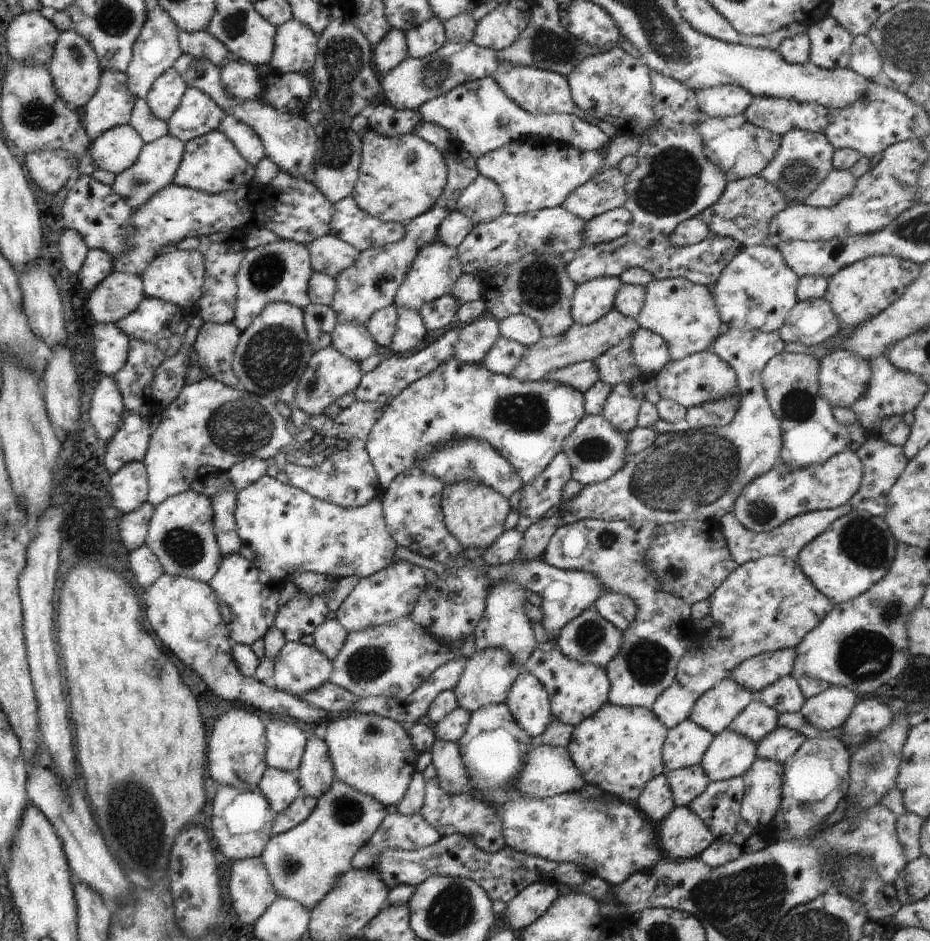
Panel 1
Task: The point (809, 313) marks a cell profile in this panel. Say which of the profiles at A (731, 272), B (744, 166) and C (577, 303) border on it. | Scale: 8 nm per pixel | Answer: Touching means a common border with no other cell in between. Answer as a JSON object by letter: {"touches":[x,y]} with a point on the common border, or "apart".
{"A":{"touches":[786,315]},"B":"apart","C":"apart"}

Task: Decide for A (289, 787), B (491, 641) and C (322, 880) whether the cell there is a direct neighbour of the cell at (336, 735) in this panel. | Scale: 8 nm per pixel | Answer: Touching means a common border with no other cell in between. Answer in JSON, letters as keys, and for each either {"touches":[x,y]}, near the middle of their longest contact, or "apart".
{"A":"apart","B":"apart","C":{"touches":[360,792]}}

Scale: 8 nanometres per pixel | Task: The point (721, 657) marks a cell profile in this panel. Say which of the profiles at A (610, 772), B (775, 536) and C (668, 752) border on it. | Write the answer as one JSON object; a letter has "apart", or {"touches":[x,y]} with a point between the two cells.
{"A":{"touches":[657,718]},"B":{"touches":[767,556]},"C":{"touches":[677,723]}}

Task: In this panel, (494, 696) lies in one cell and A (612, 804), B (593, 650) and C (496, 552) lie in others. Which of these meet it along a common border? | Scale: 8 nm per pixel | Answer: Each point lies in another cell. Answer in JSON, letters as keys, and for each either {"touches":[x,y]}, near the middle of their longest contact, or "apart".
{"A":{"touches":[485,706]},"B":"apart","C":"apart"}

